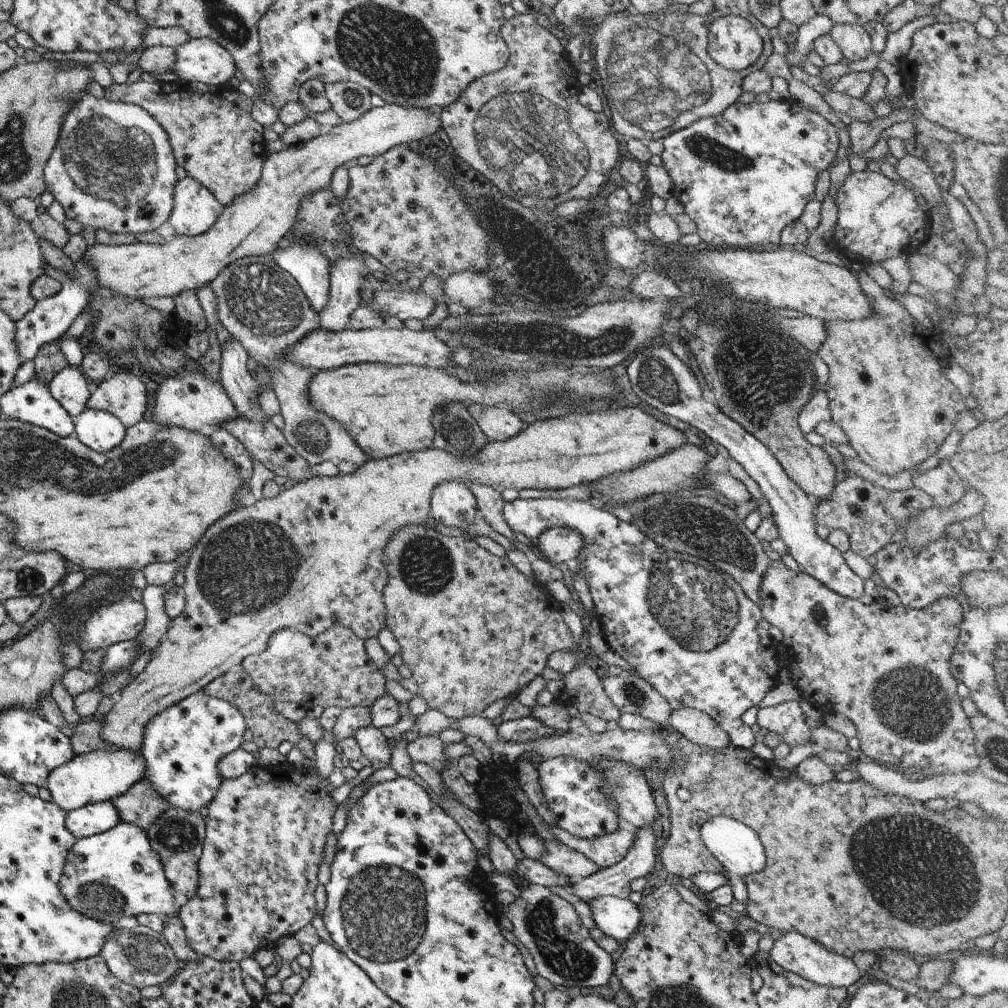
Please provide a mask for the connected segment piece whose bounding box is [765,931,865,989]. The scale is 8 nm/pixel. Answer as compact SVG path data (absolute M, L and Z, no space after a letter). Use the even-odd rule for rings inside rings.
M794 931L783 933L780 938L777 938L765 959L775 965L776 969L790 971L820 986L846 989L856 981L861 982L865 979L865 975L857 970L851 959L828 952L813 940Z

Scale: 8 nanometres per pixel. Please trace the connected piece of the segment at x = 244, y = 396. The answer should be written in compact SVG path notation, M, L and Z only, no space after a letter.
M230 336L221 347L219 382L239 417L252 421L267 421L259 404L259 387L246 370L248 355L241 344Z

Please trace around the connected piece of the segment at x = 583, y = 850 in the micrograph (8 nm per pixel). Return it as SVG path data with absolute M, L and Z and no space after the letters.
M547 824L547 830L555 841L580 853L599 869L605 869L620 862L632 846L634 838L633 830L622 825L613 833L590 840L574 838L553 824Z

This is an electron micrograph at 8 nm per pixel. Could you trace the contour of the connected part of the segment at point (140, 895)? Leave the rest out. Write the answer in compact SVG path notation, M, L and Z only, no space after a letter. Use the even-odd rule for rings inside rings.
M119 821L111 829L89 837L82 837L68 849L67 857L58 879L58 890L67 905L82 916L114 925L123 916L155 914L161 918L177 916L173 907L173 896L165 879L158 855L149 846L142 829Z

